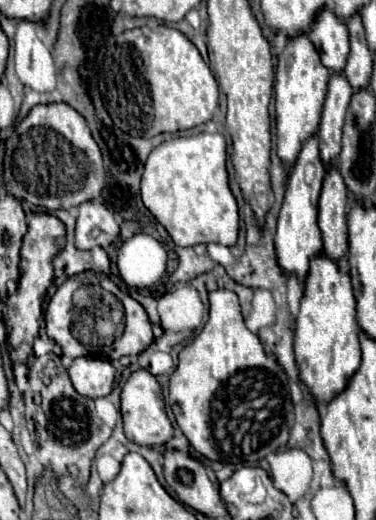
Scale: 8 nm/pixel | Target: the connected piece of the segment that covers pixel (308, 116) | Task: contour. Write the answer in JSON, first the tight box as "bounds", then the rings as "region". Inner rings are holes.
{"bounds":[274,36,330,170],"region":[[[298,36],[286,42],[286,48],[280,54],[276,68],[274,110],[276,110],[276,152],[288,170],[294,166],[304,142],[318,130],[322,106],[326,100],[328,78],[330,72],[322,66],[318,50],[314,48],[308,36]]]}

